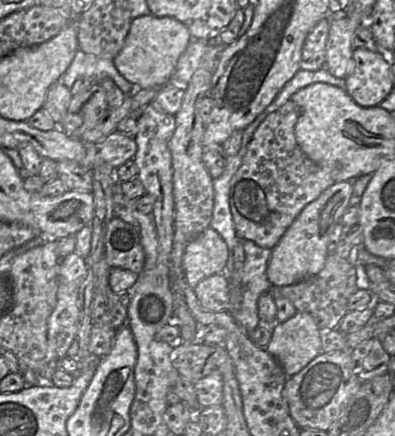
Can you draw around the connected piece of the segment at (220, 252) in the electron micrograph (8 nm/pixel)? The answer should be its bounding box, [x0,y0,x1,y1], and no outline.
[183,227,229,288]

